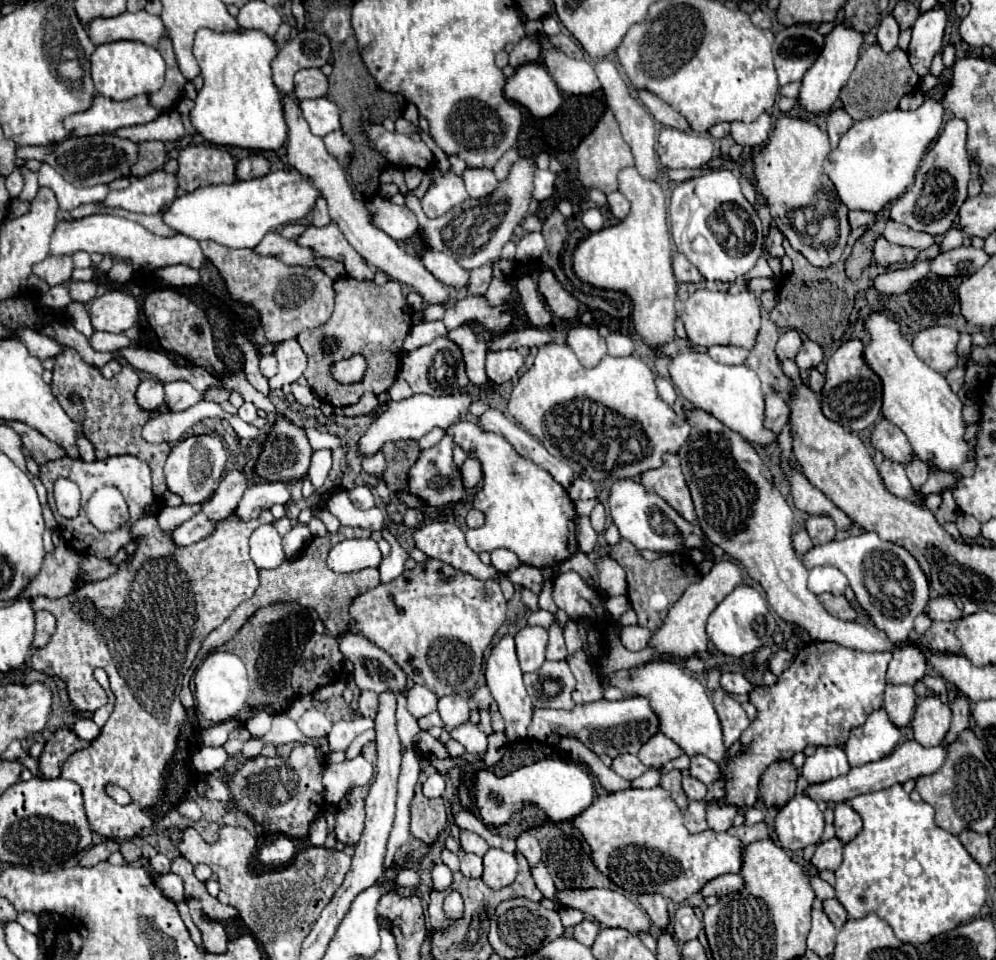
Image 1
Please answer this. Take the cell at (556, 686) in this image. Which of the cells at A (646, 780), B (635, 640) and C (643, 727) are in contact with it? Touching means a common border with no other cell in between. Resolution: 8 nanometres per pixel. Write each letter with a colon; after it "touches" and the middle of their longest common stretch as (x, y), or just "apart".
A: apart
B: apart
C: touches (554, 708)

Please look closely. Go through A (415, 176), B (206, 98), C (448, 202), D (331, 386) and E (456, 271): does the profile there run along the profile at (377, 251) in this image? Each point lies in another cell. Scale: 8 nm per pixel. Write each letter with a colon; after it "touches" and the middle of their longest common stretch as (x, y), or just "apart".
A: apart
B: touches (285, 120)
C: apart
D: touches (397, 281)
E: touches (432, 273)

